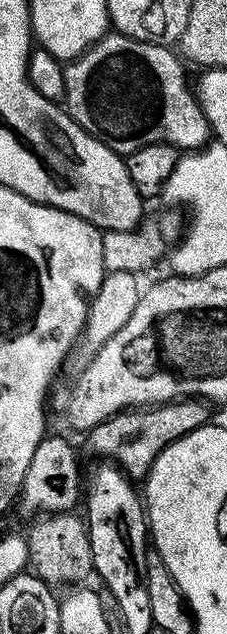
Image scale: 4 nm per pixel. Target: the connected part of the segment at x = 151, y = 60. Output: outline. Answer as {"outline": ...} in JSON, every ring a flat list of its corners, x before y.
{"outline":[[116,32,106,33,104,38,100,38,96,44,64,67,64,109,68,110,69,115,88,134,95,136,103,144,107,144,107,148,122,156,128,156,131,152,156,142,166,142,182,152,196,152,202,149,211,138,209,121,201,110,200,102,197,101,191,78,185,75,186,63,169,50,172,49,165,44,140,42]]}

